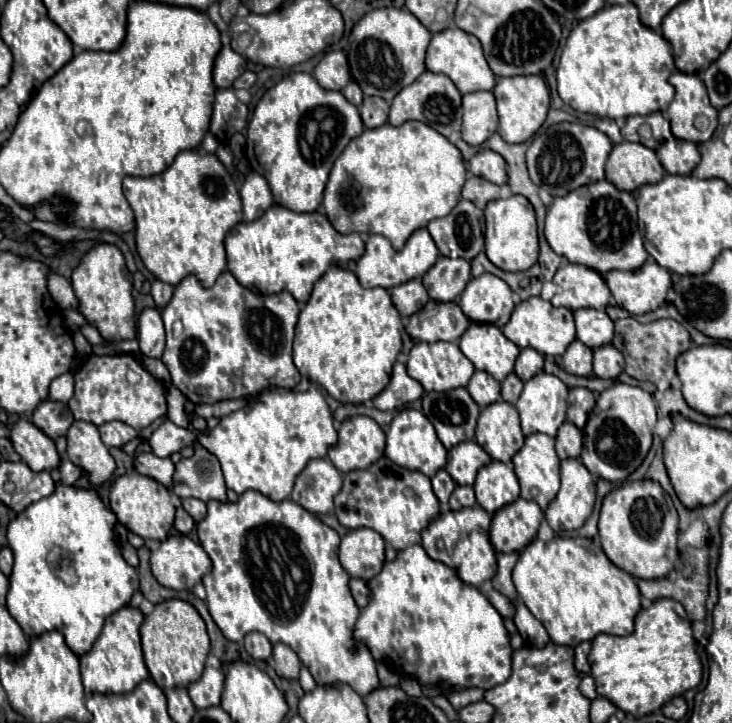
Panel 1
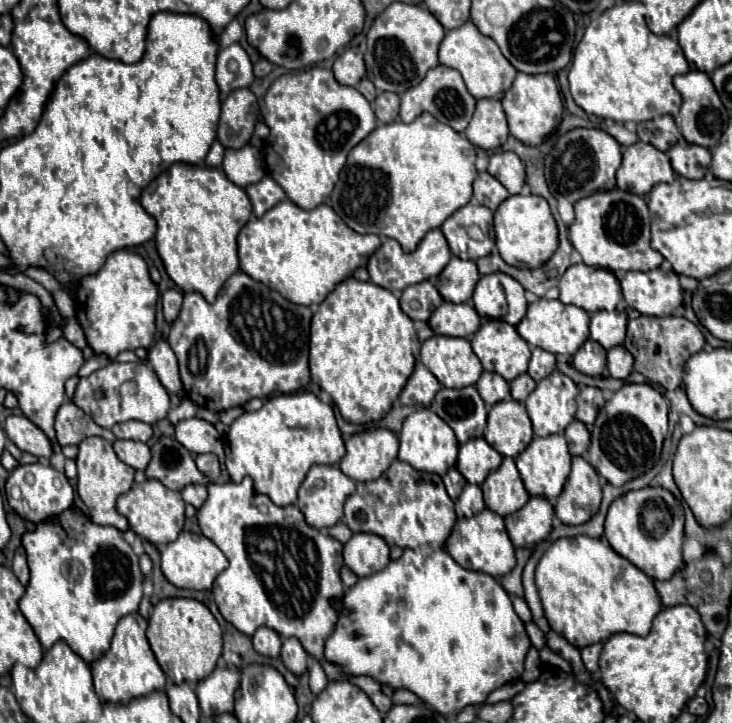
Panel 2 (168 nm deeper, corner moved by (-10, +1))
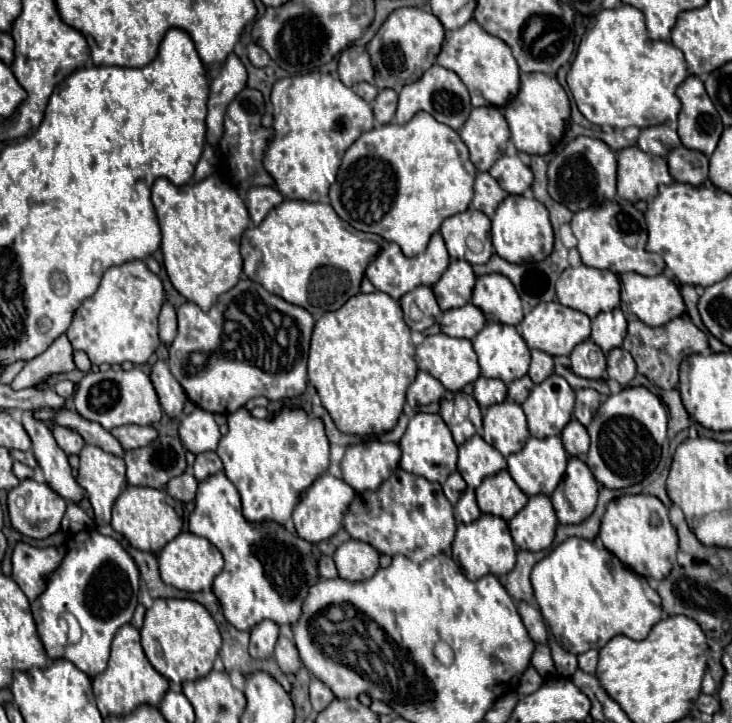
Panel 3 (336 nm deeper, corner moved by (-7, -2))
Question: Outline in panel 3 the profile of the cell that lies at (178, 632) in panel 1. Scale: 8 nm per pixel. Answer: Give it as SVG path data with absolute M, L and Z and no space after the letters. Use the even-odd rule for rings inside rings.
M155 600L145 614L141 628L141 646L151 666L161 672L171 684L179 686L187 680L207 676L221 648L221 634L211 614L193 600Z

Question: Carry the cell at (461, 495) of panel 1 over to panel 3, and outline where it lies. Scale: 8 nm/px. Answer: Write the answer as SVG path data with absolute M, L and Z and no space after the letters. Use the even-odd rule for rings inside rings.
M467 490L459 498L459 502L455 504L455 518L459 522L463 522L463 524L469 524L469 522L477 520L479 516L481 516L481 510L479 510L479 506L475 502L475 494L473 494L473 490Z

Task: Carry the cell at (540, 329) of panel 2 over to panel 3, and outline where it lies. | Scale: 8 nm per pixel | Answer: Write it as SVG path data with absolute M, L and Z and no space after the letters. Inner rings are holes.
M541 302L521 320L521 336L529 348L543 350L551 356L569 356L577 344L587 340L591 334L591 320L587 314L567 308L559 302Z

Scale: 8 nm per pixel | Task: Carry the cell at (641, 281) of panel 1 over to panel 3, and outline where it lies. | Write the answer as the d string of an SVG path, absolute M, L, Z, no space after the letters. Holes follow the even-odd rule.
M635 272L621 274L621 308L627 314L635 314L641 322L649 326L667 324L669 320L679 318L685 312L685 304L679 294L679 286L671 278L667 278L665 274L641 276Z

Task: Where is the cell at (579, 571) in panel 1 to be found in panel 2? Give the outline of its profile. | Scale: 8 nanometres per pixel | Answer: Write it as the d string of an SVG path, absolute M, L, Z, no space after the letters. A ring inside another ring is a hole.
M588 535L558 539L544 551L536 565L536 587L550 627L578 649L598 641L604 643L614 633L634 633L646 637L652 627L652 619L662 609L654 583L630 561L620 557L603 538L592 539Z

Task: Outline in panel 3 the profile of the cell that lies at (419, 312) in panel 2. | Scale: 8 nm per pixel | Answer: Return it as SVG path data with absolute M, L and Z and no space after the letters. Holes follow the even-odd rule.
M417 286L415 290L407 292L401 300L399 300L401 308L403 308L403 314L405 314L405 322L411 330L417 330L417 332L423 332L427 330L429 326L433 326L437 320L439 320L439 306L437 306L437 300L435 300L435 294L429 286ZM411 304L415 304L421 312L423 312L423 318L421 320L411 320L409 312L411 312Z

